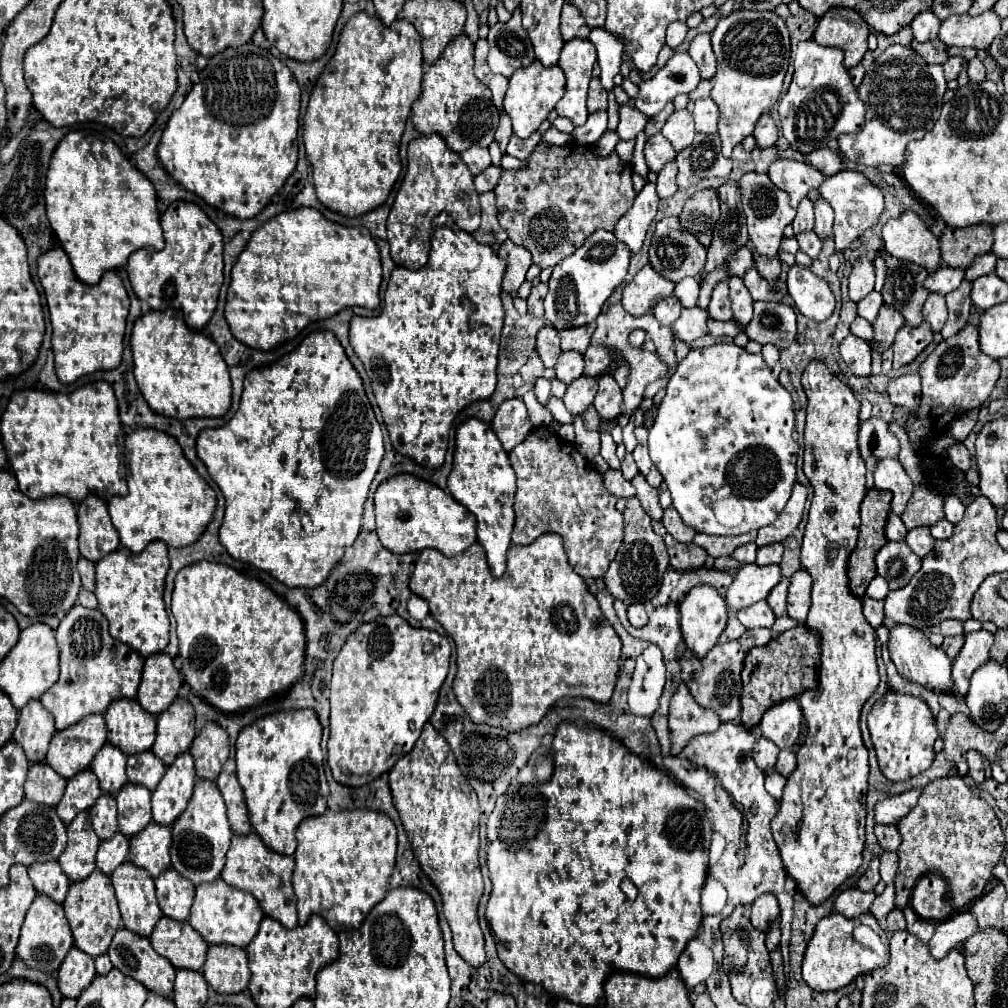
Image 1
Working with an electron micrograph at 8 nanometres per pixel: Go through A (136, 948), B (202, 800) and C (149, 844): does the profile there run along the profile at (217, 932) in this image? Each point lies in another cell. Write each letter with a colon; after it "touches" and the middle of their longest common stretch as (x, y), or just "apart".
A: apart
B: touches (208, 882)
C: apart

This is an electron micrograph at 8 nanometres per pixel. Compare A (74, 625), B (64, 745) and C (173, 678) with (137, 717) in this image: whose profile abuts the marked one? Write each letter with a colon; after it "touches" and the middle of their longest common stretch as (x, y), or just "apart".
A: touches (117, 700)
B: touches (105, 727)
C: touches (144, 709)

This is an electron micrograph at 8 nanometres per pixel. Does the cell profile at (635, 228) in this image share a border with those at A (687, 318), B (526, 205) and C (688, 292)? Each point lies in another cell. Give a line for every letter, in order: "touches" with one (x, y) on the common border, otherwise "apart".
A: apart
B: touches (625, 212)
C: apart

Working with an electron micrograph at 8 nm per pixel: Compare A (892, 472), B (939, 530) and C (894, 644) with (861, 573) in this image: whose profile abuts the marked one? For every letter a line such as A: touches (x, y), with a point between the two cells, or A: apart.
A: touches (890, 492)
B: apart
C: apart

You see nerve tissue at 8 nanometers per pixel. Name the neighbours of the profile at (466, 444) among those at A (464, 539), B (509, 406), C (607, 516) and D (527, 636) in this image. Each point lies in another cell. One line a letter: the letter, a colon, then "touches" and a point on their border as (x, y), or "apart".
A: touches (467, 509)
B: touches (498, 439)
C: touches (514, 495)
D: touches (487, 562)

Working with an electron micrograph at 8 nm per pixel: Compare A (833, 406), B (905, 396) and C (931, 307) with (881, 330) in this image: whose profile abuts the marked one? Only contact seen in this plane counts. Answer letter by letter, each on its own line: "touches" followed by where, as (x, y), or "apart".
A: apart
B: apart
C: apart

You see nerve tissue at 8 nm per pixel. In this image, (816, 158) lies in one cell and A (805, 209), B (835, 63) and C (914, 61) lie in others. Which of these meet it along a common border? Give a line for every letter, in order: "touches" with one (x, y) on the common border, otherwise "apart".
A: apart
B: touches (819, 147)
C: touches (838, 152)

